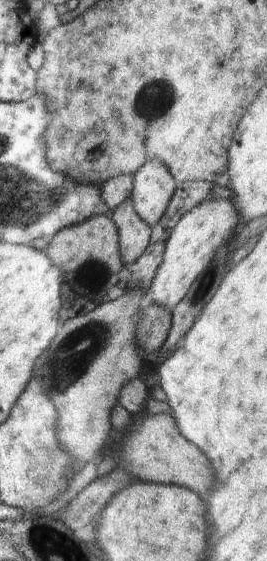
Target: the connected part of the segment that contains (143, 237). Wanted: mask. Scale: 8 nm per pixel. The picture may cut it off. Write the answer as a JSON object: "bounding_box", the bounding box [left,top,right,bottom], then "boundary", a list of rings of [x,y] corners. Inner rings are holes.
{"bounding_box":[109,198,152,265],"boundary":[[[131,198],[123,201],[109,215],[118,229],[123,265],[134,262],[147,249],[152,227],[147,225],[143,219],[139,219],[139,215],[133,209]]]}

